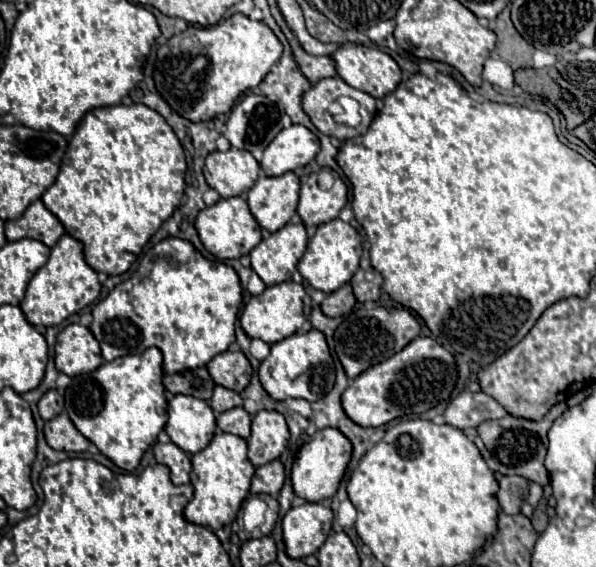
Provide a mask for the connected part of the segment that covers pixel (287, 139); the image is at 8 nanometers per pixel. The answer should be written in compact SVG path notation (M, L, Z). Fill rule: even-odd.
M293 124L281 130L265 148L261 168L267 176L281 176L309 164L319 152L319 138L305 126Z

